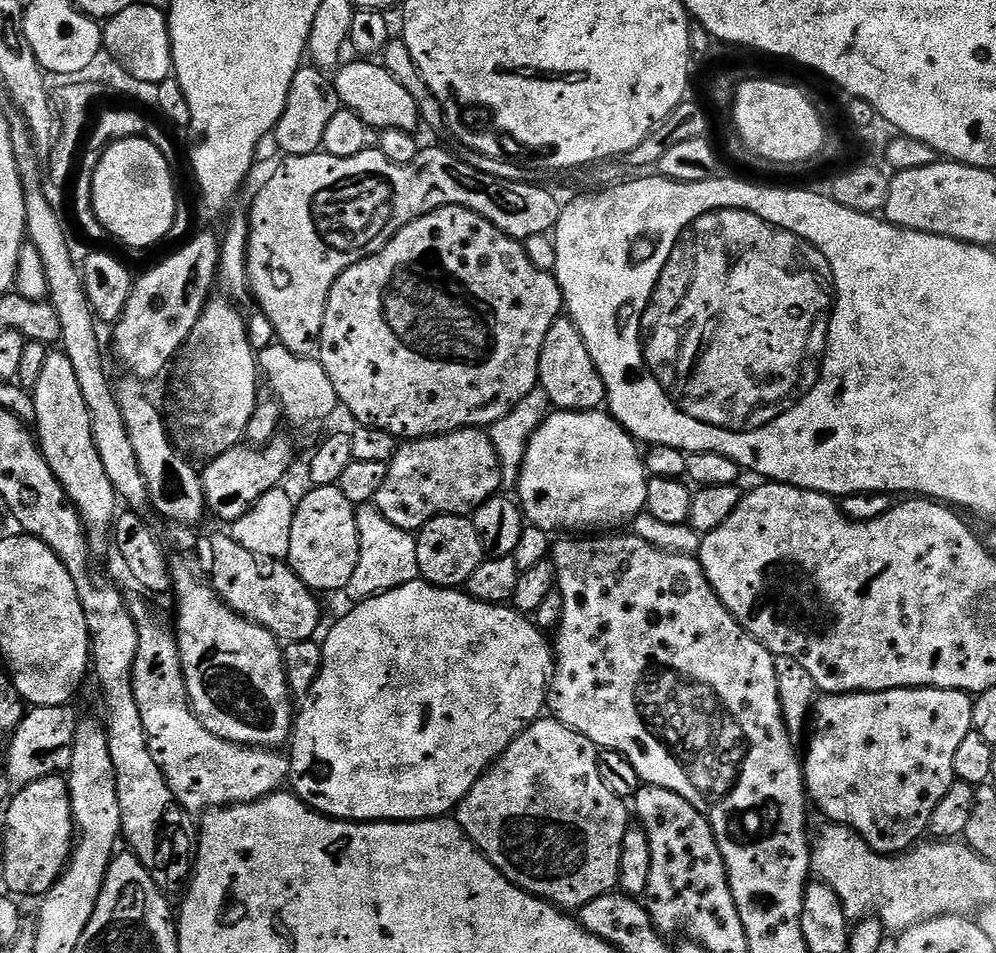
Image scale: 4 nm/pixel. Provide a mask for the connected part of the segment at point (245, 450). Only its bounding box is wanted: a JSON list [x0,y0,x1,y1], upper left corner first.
[203,434,292,522]

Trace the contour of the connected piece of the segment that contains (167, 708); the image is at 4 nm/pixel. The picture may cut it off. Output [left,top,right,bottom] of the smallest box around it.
[128,599,292,814]

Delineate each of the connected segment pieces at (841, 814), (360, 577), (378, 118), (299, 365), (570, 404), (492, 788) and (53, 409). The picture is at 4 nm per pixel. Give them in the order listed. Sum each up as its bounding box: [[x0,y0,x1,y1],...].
[[802,688,973,854],[346,503,421,602],[335,58,421,133],[257,344,339,424],[540,318,608,412],[454,718,630,910],[31,350,118,554]]

